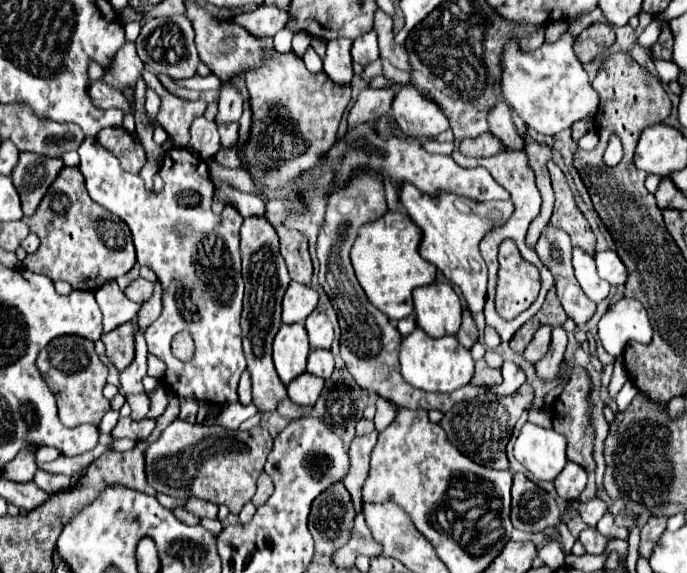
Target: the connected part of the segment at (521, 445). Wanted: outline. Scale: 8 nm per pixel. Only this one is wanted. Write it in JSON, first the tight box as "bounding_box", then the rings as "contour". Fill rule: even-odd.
{"bounding_box":[515,423,565,481],"contour":[[[525,423],[515,447],[515,459],[537,479],[553,481],[565,467],[565,437],[553,429]]]}

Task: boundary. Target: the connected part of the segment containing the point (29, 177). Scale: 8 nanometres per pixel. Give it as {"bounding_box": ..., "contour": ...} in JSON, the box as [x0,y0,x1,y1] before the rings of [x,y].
{"bounding_box":[13,153,61,217],"contour":[[[21,153],[19,163],[13,169],[13,185],[21,197],[25,217],[35,213],[49,185],[57,179],[61,169],[61,159],[41,157],[37,153]]]}

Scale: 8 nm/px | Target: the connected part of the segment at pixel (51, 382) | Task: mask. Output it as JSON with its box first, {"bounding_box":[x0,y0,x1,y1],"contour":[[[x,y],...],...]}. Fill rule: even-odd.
{"bounding_box":[37,335,109,423],"contour":[[[79,335],[55,337],[45,349],[41,349],[37,367],[57,399],[59,419],[63,423],[101,423],[101,417],[109,411],[109,401],[101,393],[107,379],[107,367],[99,361],[93,341]]]}

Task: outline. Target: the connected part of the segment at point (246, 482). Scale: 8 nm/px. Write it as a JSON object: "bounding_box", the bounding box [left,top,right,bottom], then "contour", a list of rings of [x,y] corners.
{"bounding_box":[145,419,273,515],"contour":[[[175,419],[161,437],[145,449],[145,475],[147,483],[159,493],[171,497],[201,497],[217,505],[227,505],[233,515],[239,515],[241,507],[255,495],[255,481],[271,449],[273,437],[263,427],[231,431]]]}

